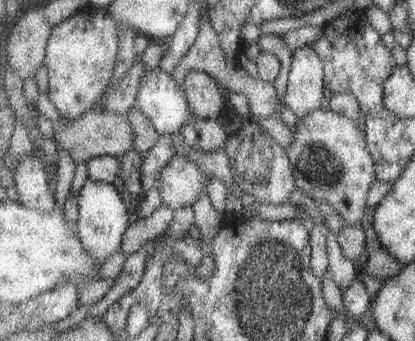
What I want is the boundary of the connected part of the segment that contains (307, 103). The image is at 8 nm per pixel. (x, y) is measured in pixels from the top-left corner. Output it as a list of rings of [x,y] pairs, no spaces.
[[[312,47],[295,50],[283,99],[284,106],[297,117],[320,110],[326,98],[325,76],[323,60]]]

